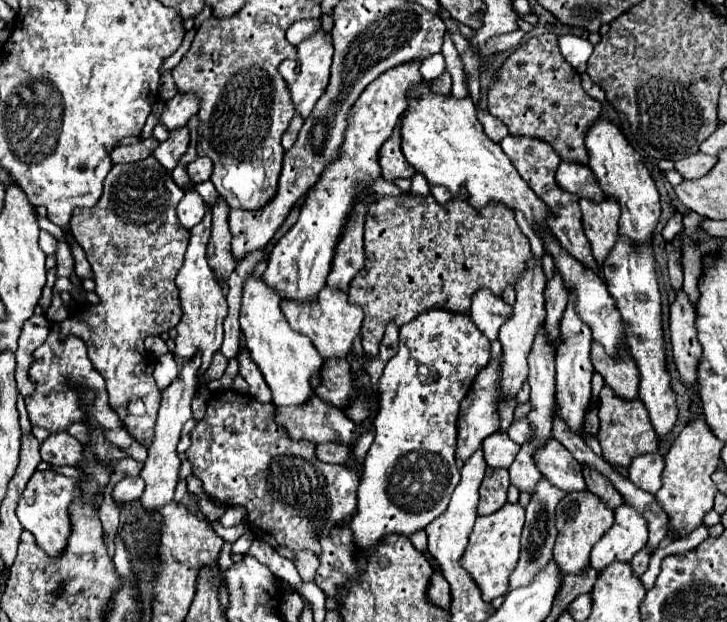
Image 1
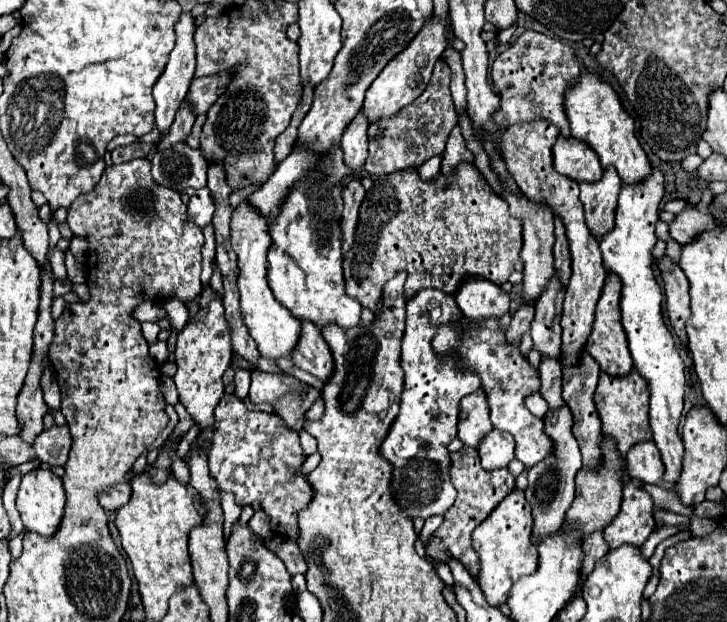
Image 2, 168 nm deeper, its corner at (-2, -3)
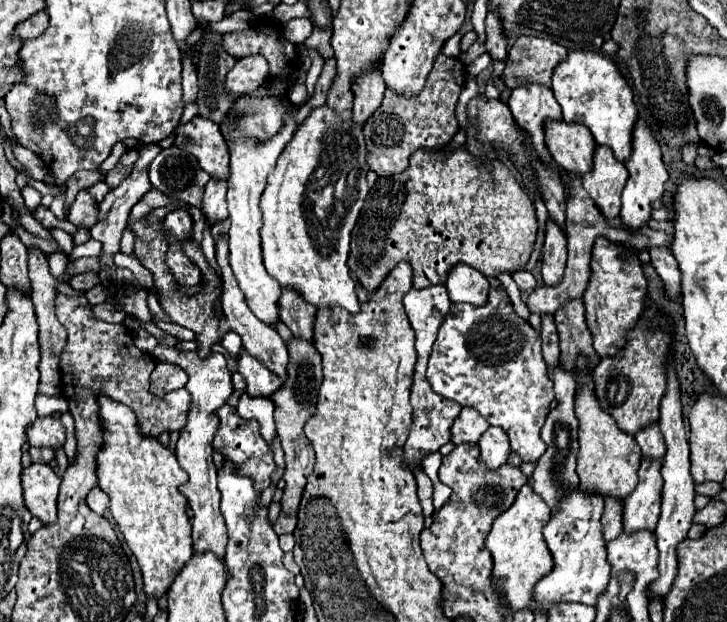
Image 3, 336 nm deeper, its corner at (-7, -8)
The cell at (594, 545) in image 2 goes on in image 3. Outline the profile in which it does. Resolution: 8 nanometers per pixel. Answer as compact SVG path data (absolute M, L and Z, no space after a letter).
M604 500L606 508L602 514L602 528L604 528L604 540L612 542L622 534L622 504L616 504L616 500Z

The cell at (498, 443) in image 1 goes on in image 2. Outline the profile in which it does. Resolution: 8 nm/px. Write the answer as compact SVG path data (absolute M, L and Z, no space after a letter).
M491 429L489 435L485 435L479 443L477 451L485 469L501 469L507 467L515 457L515 441L511 435L507 435L507 431Z

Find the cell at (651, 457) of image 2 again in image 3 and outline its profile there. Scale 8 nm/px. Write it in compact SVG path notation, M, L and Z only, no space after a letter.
M654 424L654 426L646 428L646 430L640 430L640 434L636 434L634 438L636 438L636 442L638 442L644 458L664 460L664 456L666 456L666 444L664 444L664 438L660 434L658 424Z

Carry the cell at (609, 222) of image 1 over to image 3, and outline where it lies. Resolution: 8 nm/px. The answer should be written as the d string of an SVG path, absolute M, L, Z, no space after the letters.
M596 148L596 168L582 176L582 186L606 220L620 216L620 194L628 180L628 170L608 148Z

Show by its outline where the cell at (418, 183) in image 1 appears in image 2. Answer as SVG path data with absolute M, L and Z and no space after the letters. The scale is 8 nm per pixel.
M435 155L435 157L431 157L427 163L423 163L423 167L419 167L419 175L423 177L423 179L433 179L433 177L437 177L439 175L439 171L441 171L441 155Z

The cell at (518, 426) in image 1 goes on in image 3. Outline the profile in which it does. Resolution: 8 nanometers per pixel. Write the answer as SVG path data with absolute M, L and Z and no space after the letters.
M492 288L488 304L482 308L472 304L452 304L434 342L426 376L434 392L456 400L462 406L476 408L492 426L504 428L510 436L512 452L516 452L522 462L536 462L546 452L546 444L538 436L538 430L544 426L550 402L554 400L554 384L546 370L548 368L540 352L540 334L514 312L504 288Z

